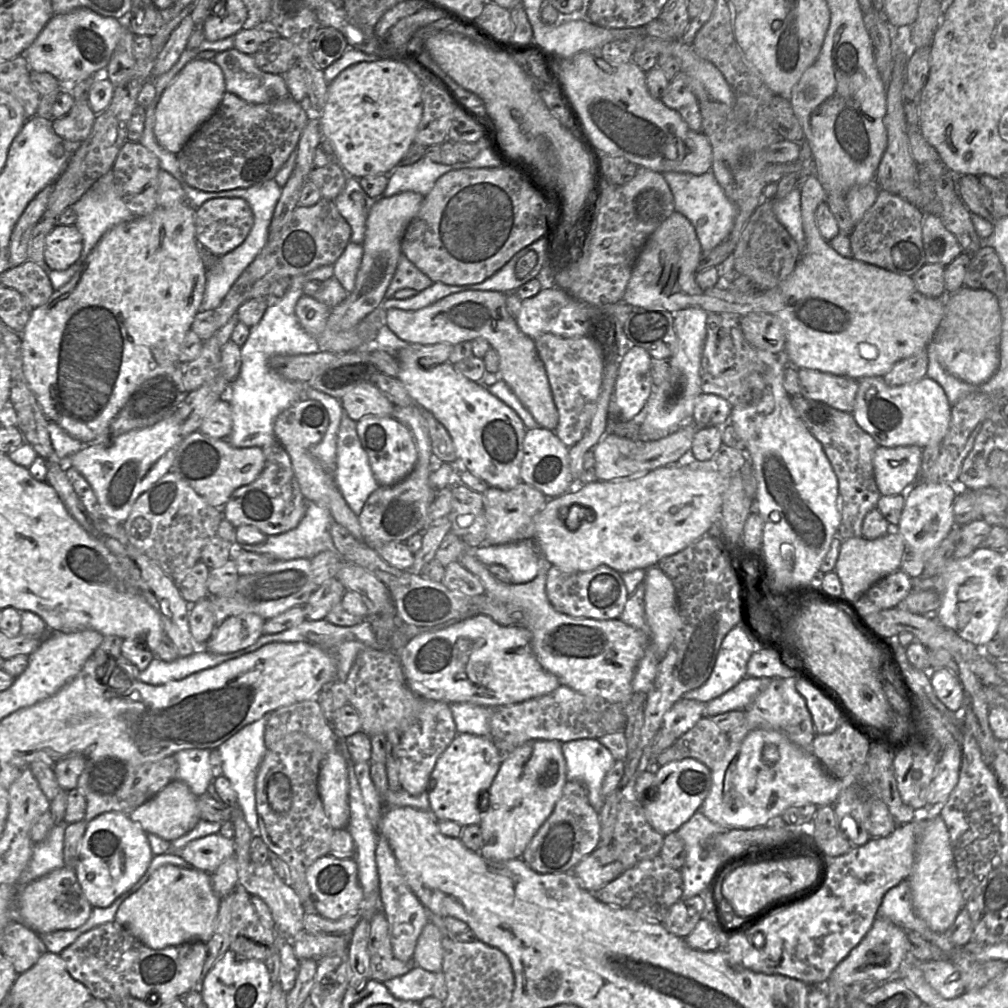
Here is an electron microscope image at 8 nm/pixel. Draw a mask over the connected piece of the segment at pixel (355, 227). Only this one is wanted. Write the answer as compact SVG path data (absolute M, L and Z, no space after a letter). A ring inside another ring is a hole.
M347 178L344 189L333 202L351 228L350 241L362 244L365 237L366 220L376 200L364 192L358 179Z

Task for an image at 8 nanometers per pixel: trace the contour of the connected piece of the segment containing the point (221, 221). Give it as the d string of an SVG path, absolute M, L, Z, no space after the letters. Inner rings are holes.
M215 198L206 201L195 212L195 237L205 252L223 256L237 248L249 234L254 216L249 204L242 198Z

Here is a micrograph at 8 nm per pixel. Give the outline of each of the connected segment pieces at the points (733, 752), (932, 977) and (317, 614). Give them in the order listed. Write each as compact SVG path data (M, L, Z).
M756 729L741 742L730 742L722 758L712 769L712 784L700 811L712 822L727 829L751 829L763 826L768 820L790 806L812 803L816 806L834 805L841 790L841 781L829 774L811 750L805 750L776 730Z
M945 960L923 962L924 977L929 985L943 998L954 999L965 992L958 968Z
M337 578L325 582L317 588L303 606L306 619L310 621L324 620L330 610L342 602L345 592L345 587Z

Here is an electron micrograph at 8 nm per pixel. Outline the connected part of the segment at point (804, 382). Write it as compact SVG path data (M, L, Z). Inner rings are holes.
M799 369L798 374L802 396L853 413L860 380L812 369Z

